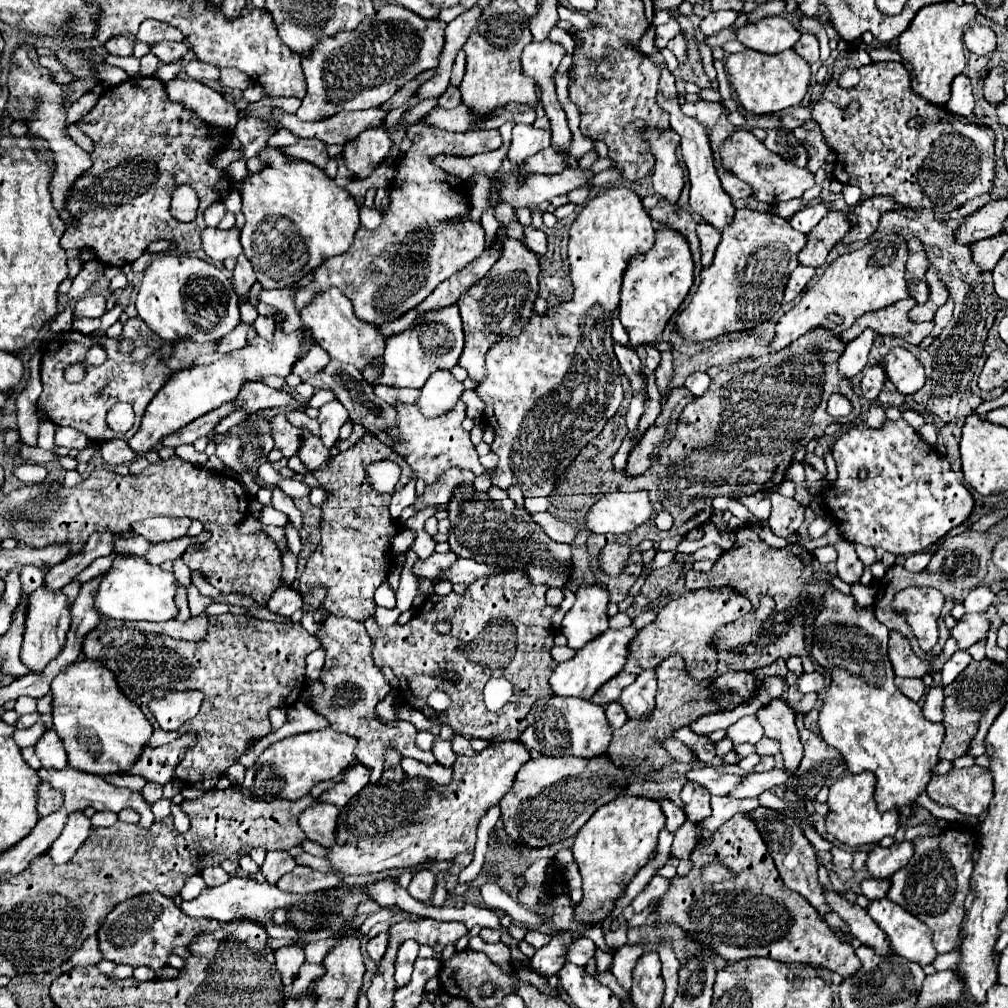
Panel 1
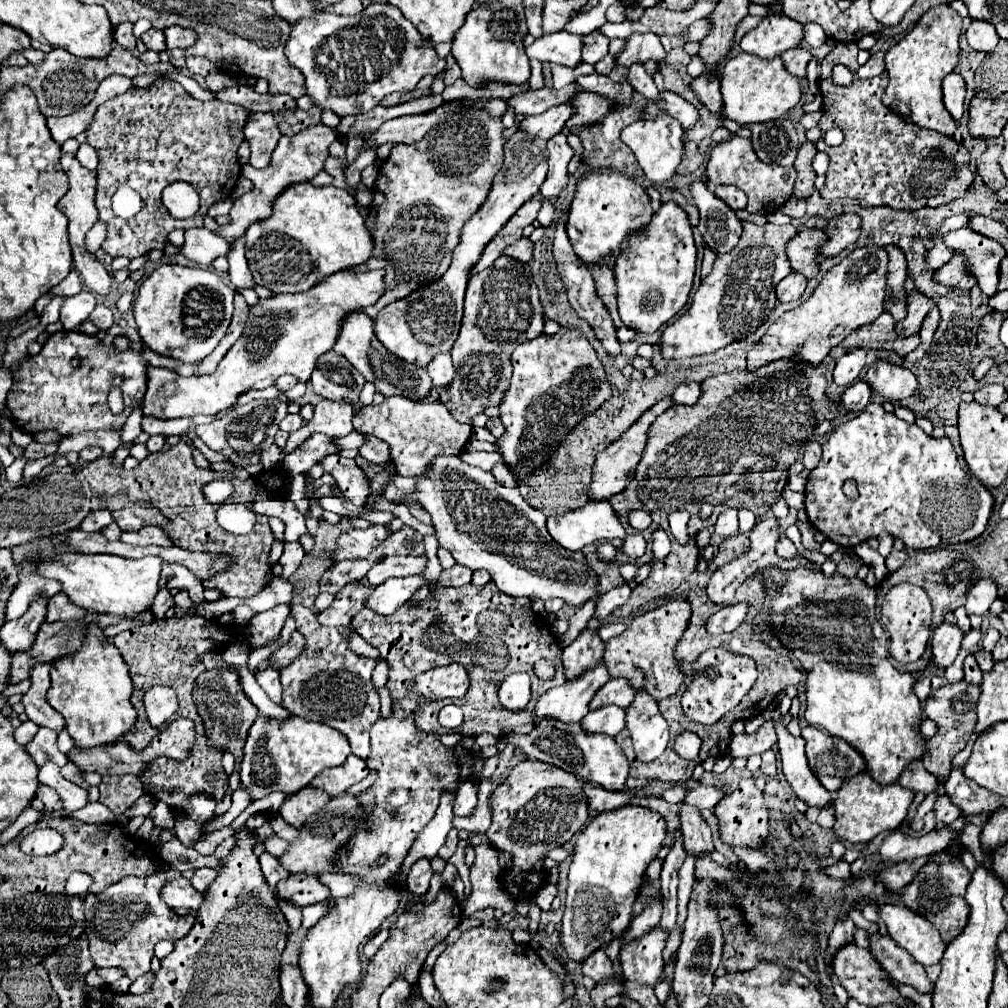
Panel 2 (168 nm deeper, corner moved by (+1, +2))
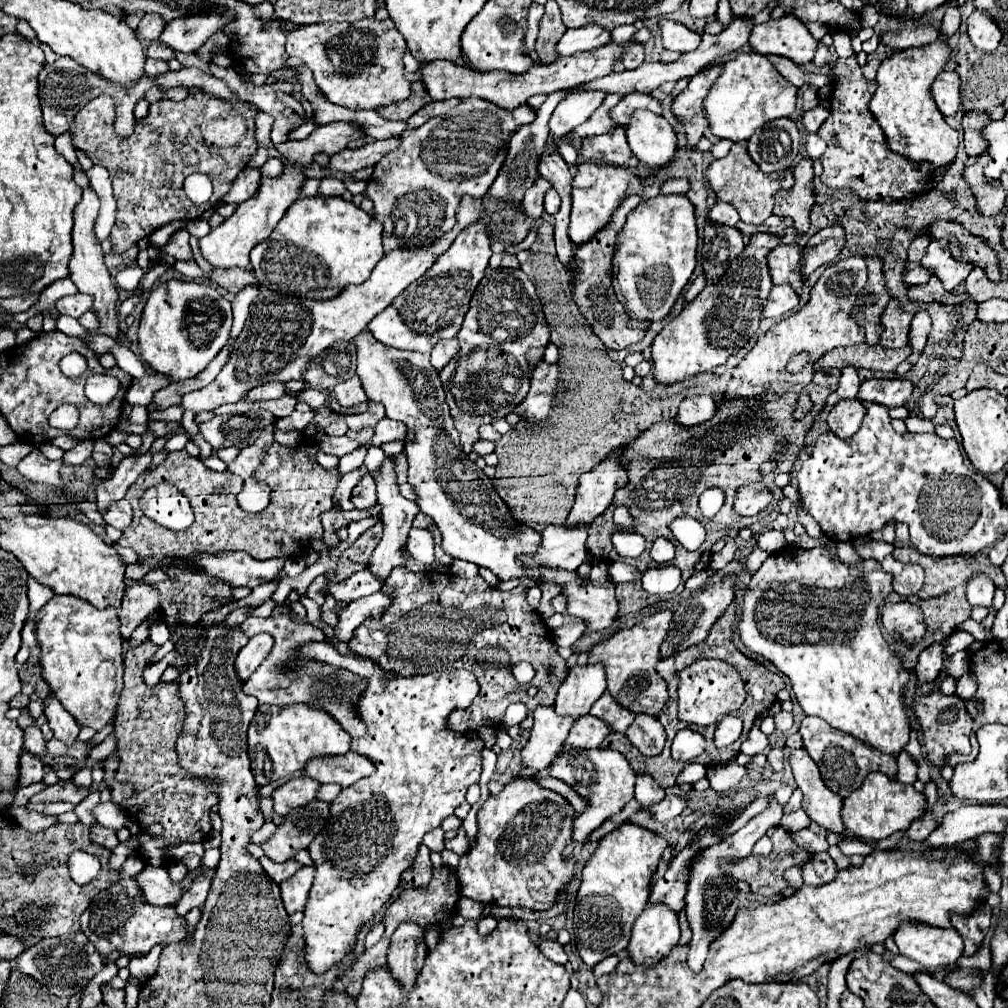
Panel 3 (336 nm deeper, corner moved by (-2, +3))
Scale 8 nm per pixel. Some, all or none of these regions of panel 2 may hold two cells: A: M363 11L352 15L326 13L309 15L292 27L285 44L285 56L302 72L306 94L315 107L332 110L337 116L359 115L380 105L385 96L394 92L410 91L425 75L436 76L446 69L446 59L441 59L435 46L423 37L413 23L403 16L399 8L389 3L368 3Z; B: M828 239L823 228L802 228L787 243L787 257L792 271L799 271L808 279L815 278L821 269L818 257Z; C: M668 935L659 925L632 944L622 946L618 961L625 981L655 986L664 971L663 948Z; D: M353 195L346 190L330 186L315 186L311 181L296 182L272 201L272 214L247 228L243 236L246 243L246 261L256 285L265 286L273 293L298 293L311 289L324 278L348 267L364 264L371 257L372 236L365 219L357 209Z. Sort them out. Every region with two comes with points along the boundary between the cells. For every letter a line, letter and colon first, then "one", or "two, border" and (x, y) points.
A: one
B: one
C: one
D: one

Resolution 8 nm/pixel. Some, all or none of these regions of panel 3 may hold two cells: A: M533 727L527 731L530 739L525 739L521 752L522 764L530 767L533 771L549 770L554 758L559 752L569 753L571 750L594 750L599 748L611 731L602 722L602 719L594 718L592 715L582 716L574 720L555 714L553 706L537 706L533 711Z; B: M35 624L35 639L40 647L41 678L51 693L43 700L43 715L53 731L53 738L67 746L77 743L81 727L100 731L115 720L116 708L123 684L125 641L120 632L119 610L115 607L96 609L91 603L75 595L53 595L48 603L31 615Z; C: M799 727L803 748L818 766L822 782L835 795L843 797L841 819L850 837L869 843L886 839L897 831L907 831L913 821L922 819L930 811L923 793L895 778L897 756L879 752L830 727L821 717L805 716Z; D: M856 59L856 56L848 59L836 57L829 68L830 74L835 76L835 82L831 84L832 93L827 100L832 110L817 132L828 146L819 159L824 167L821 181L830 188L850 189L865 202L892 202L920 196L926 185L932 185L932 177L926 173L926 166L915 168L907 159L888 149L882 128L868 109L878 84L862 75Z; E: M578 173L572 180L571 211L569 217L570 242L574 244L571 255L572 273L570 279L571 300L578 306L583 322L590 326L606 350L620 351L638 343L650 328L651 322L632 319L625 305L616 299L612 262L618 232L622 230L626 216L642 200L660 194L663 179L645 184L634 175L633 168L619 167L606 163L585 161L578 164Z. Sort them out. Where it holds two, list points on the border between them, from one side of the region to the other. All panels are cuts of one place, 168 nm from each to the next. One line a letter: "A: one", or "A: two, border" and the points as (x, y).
A: two, border (575, 720), (561, 746), (561, 751)
B: two, border (51, 693), (65, 710), (81, 726)
C: two, border (894, 778), (881, 771), (873, 771), (860, 786), (843, 798)
D: one
E: two, border (643, 199), (636, 193), (627, 195), (611, 212), (602, 228), (575, 246)

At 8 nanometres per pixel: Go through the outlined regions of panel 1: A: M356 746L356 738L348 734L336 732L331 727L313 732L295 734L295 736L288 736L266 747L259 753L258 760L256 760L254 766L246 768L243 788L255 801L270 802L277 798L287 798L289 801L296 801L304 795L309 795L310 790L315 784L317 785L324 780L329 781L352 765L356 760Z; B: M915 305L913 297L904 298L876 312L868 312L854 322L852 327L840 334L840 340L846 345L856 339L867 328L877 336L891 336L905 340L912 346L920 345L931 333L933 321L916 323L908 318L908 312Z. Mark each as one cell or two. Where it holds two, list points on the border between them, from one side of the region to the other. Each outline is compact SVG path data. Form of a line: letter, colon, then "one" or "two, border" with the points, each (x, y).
A: one
B: one

